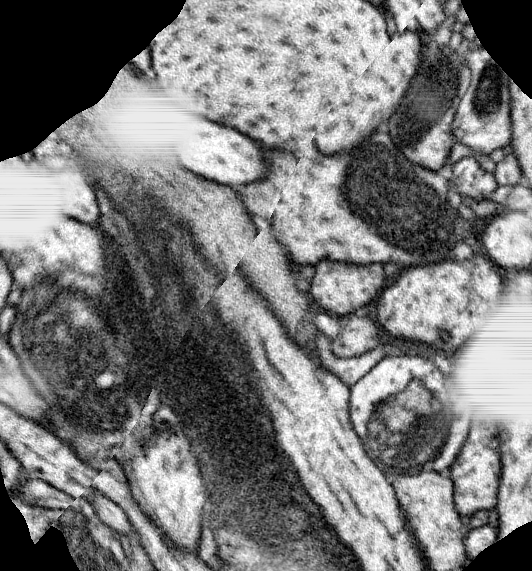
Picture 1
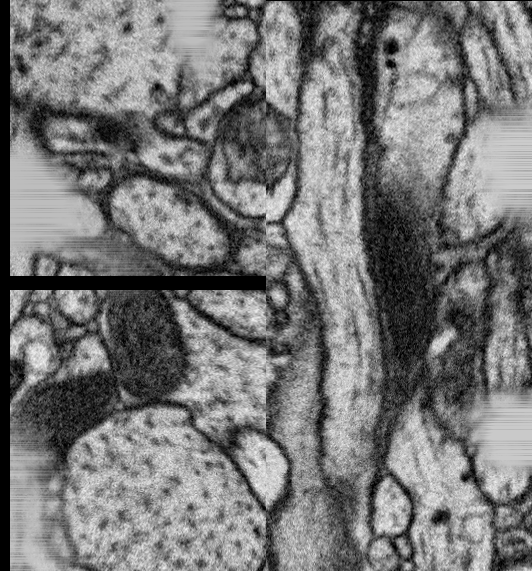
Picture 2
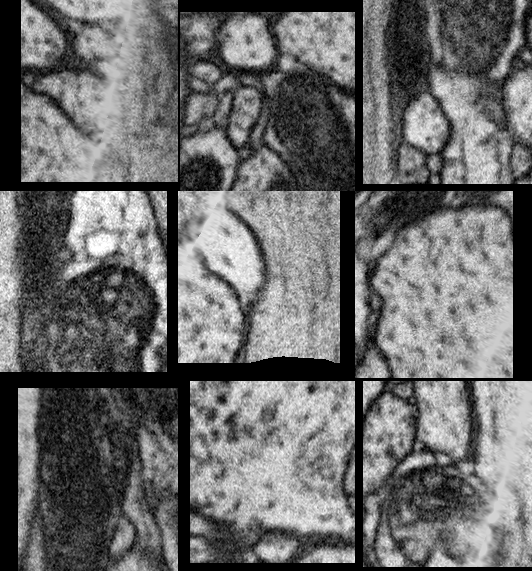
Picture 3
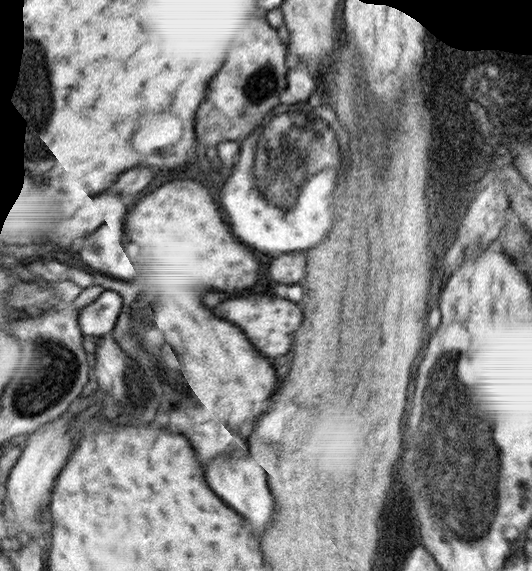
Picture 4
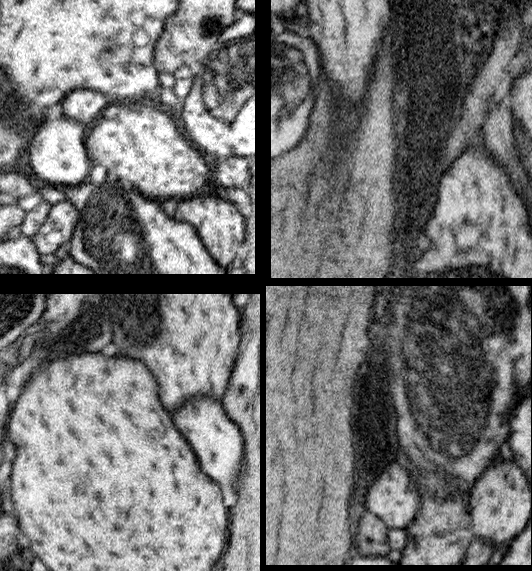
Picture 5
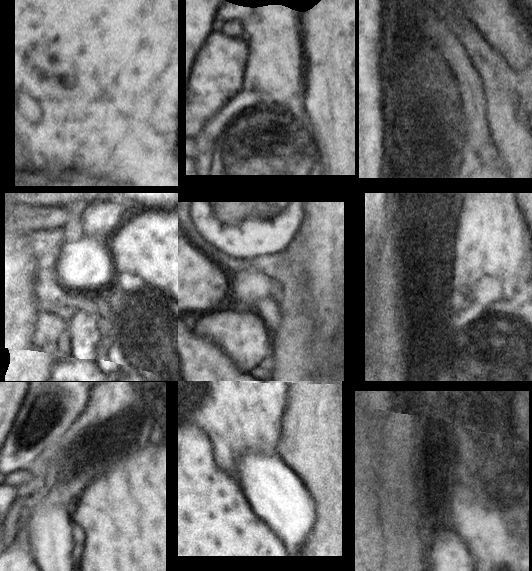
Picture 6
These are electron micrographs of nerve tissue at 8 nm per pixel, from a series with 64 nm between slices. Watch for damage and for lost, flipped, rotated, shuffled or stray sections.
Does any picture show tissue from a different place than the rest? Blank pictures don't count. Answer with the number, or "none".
none

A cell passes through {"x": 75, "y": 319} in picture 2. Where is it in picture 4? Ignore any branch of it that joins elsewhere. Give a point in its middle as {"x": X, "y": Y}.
{"x": 98, "y": 319}

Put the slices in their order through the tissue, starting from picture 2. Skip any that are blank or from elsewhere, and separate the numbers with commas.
2, 1, 6, 3, 5, 4

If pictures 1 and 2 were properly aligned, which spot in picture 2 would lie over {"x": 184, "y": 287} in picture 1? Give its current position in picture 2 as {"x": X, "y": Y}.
{"x": 361, "y": 392}

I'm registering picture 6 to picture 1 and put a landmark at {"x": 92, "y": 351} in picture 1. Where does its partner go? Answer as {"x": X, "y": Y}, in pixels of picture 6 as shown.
{"x": 455, "y": 408}

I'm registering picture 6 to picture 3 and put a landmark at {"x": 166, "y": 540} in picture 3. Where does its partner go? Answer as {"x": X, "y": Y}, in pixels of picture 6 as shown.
{"x": 514, "y": 173}

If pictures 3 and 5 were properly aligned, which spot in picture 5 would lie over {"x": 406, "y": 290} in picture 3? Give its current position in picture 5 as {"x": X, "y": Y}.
{"x": 43, "y": 438}

